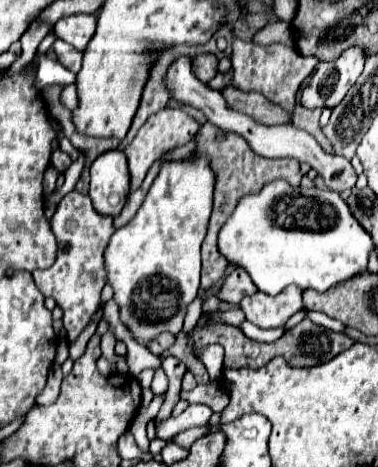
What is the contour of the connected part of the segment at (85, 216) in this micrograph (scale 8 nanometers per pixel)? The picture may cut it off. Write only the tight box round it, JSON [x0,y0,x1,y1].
[32,191,114,343]

